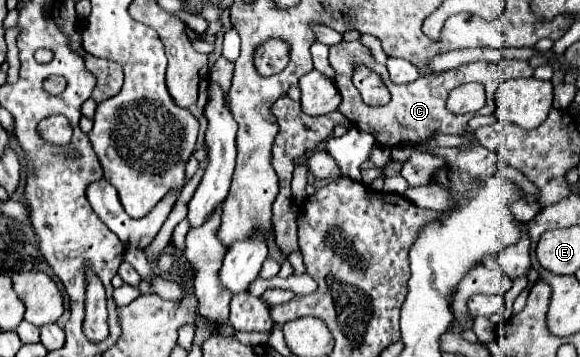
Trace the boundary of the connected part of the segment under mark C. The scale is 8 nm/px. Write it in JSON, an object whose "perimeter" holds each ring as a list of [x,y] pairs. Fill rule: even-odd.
{"perimeter":[[[342,41],[338,45],[330,47],[330,67],[336,73],[336,85],[340,89],[342,95],[342,103],[338,107],[338,111],[342,115],[346,115],[350,119],[350,123],[363,131],[372,133],[380,145],[388,145],[394,147],[398,143],[418,143],[422,139],[430,139],[436,133],[444,133],[444,135],[460,135],[468,121],[474,115],[490,115],[495,109],[494,91],[496,87],[506,81],[506,79],[516,79],[516,77],[532,77],[534,75],[534,67],[528,65],[528,61],[516,61],[516,59],[502,59],[498,63],[486,63],[486,61],[476,61],[470,65],[462,65],[456,69],[448,69],[442,73],[432,73],[432,75],[420,75],[416,81],[406,83],[406,85],[396,85],[388,79],[386,75],[386,67],[376,63],[370,49],[366,45],[362,45],[360,41]],[[354,63],[362,63],[368,69],[376,71],[380,75],[380,79],[388,85],[388,91],[392,93],[392,99],[388,105],[384,107],[370,107],[362,101],[358,89],[352,83],[352,67]],[[468,81],[478,81],[484,85],[486,89],[486,105],[478,111],[478,113],[468,113],[468,115],[454,115],[446,109],[446,99],[448,93]]]}

